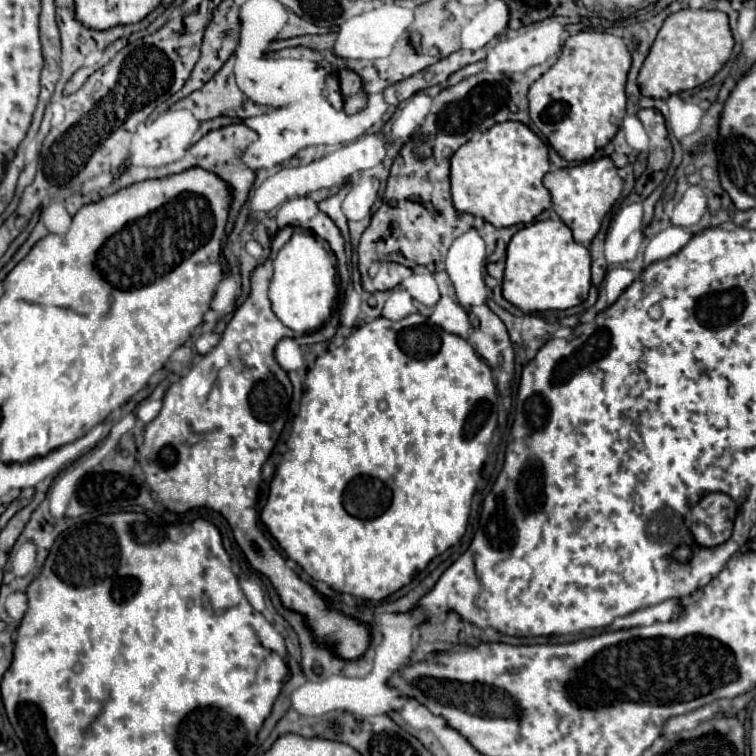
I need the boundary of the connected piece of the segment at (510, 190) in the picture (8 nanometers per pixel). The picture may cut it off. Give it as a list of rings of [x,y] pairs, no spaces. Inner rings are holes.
[[[519,121],[497,123],[489,131],[482,133],[479,140],[471,139],[465,145],[461,145],[451,157],[451,193],[455,209],[473,217],[481,217],[495,227],[511,227],[519,223],[527,225],[535,221],[551,205],[551,195],[543,187],[543,175],[547,171],[547,145],[527,125]]]

